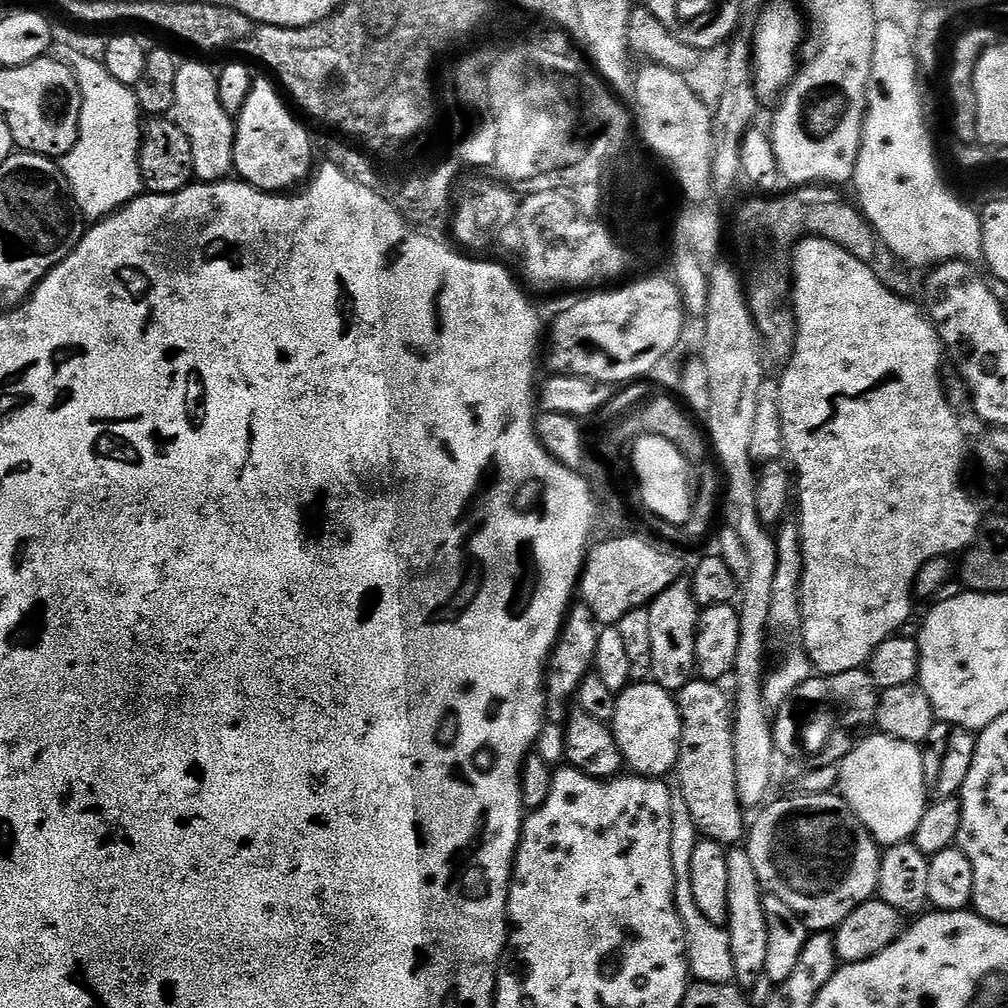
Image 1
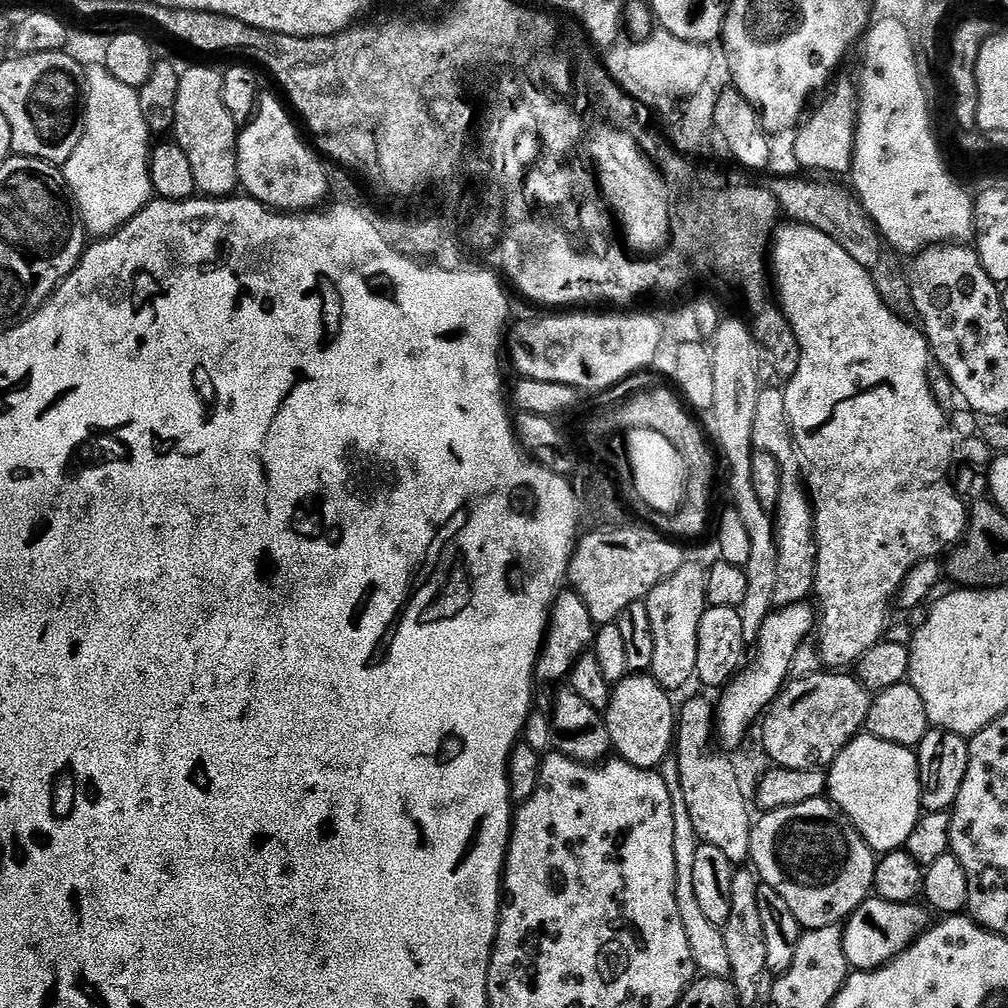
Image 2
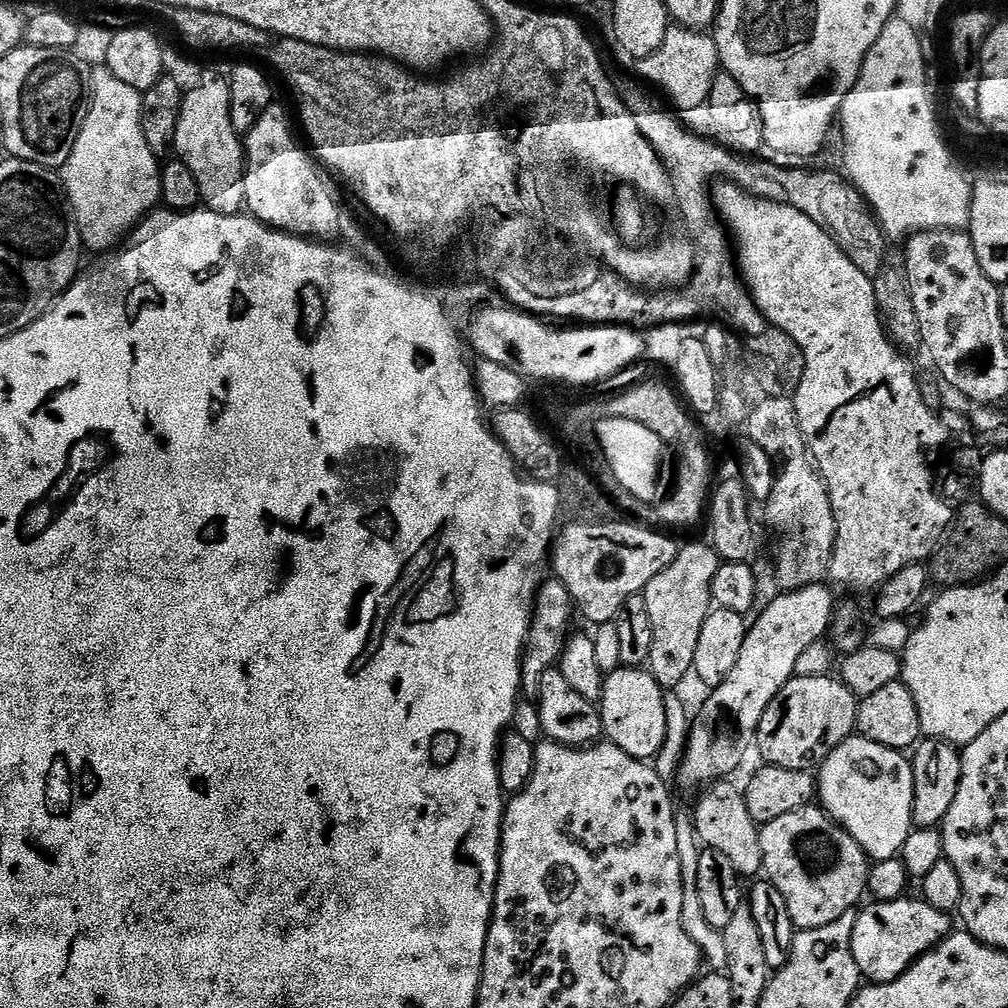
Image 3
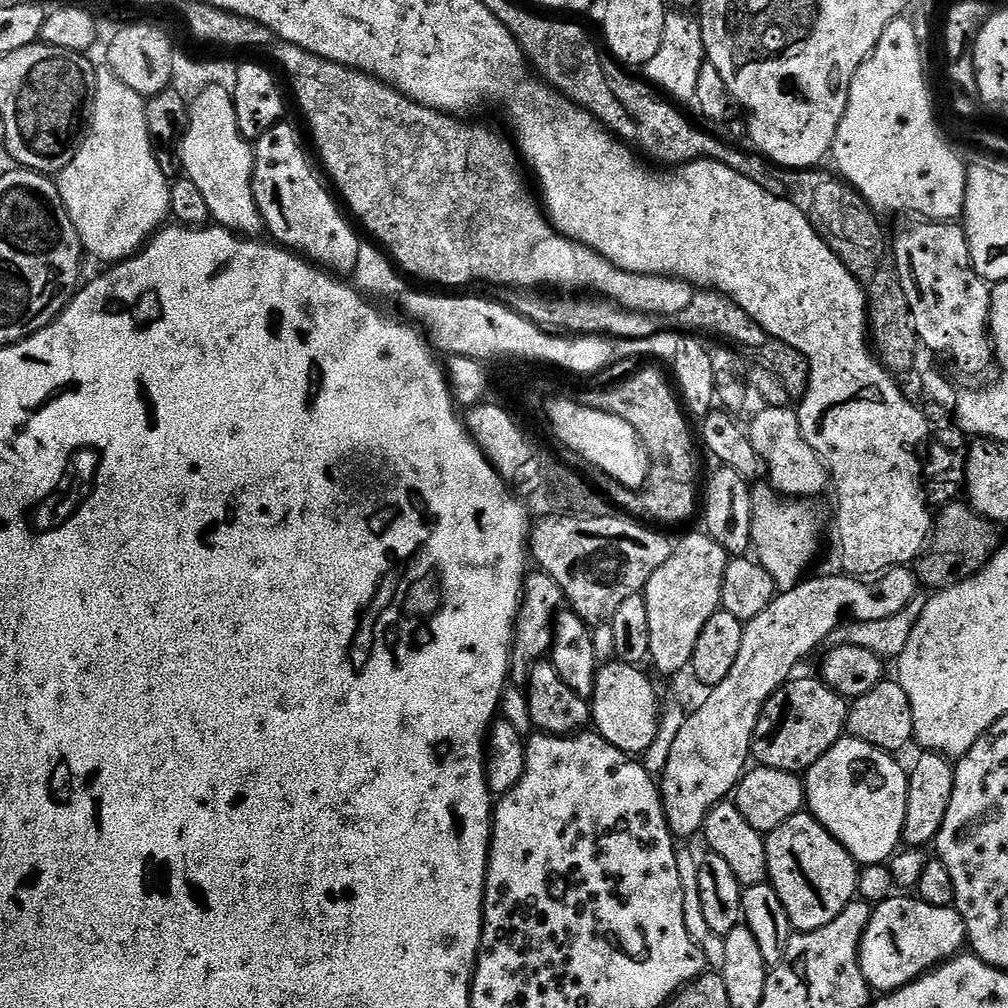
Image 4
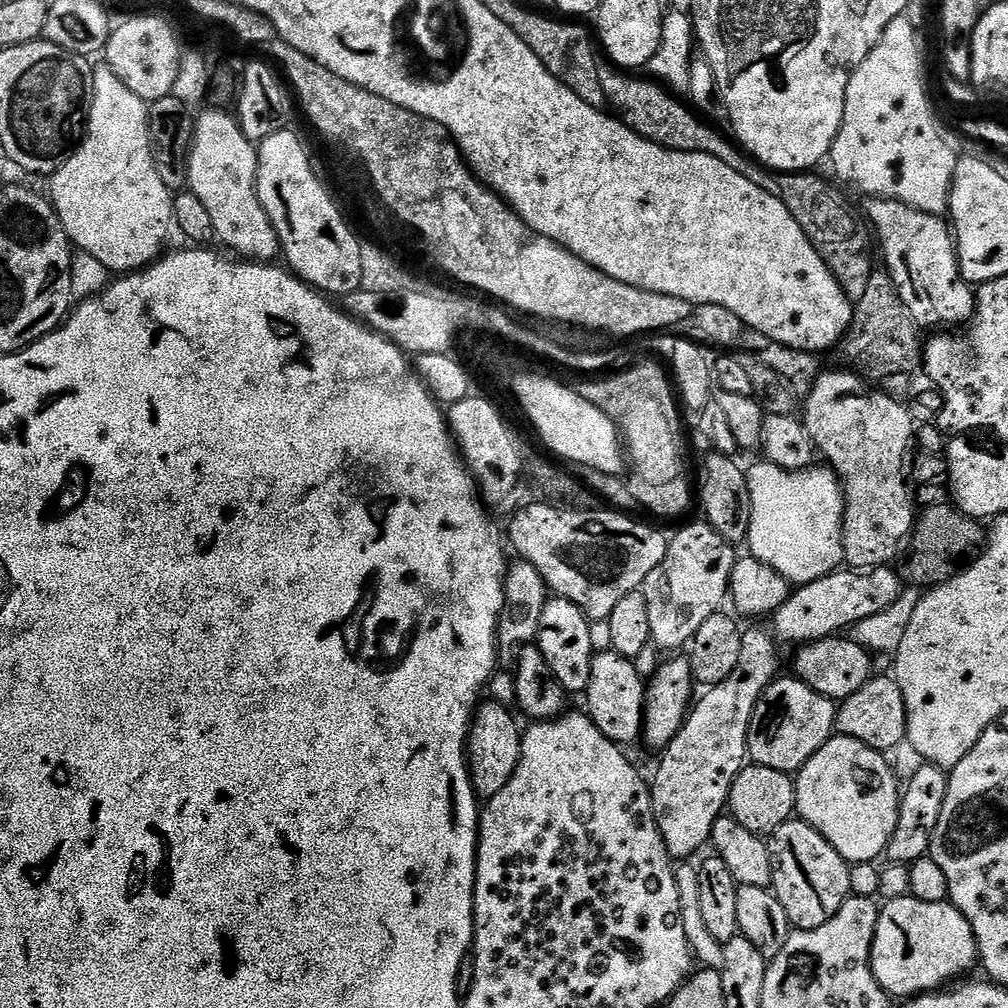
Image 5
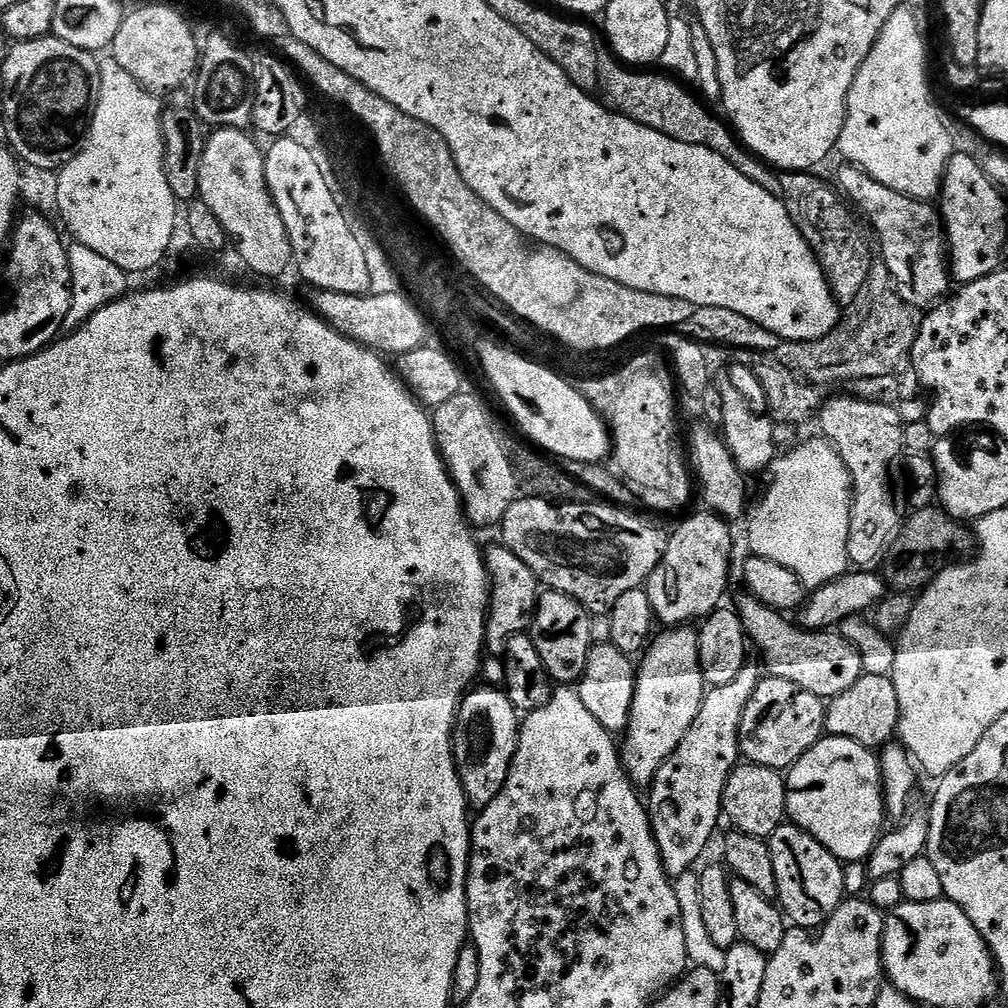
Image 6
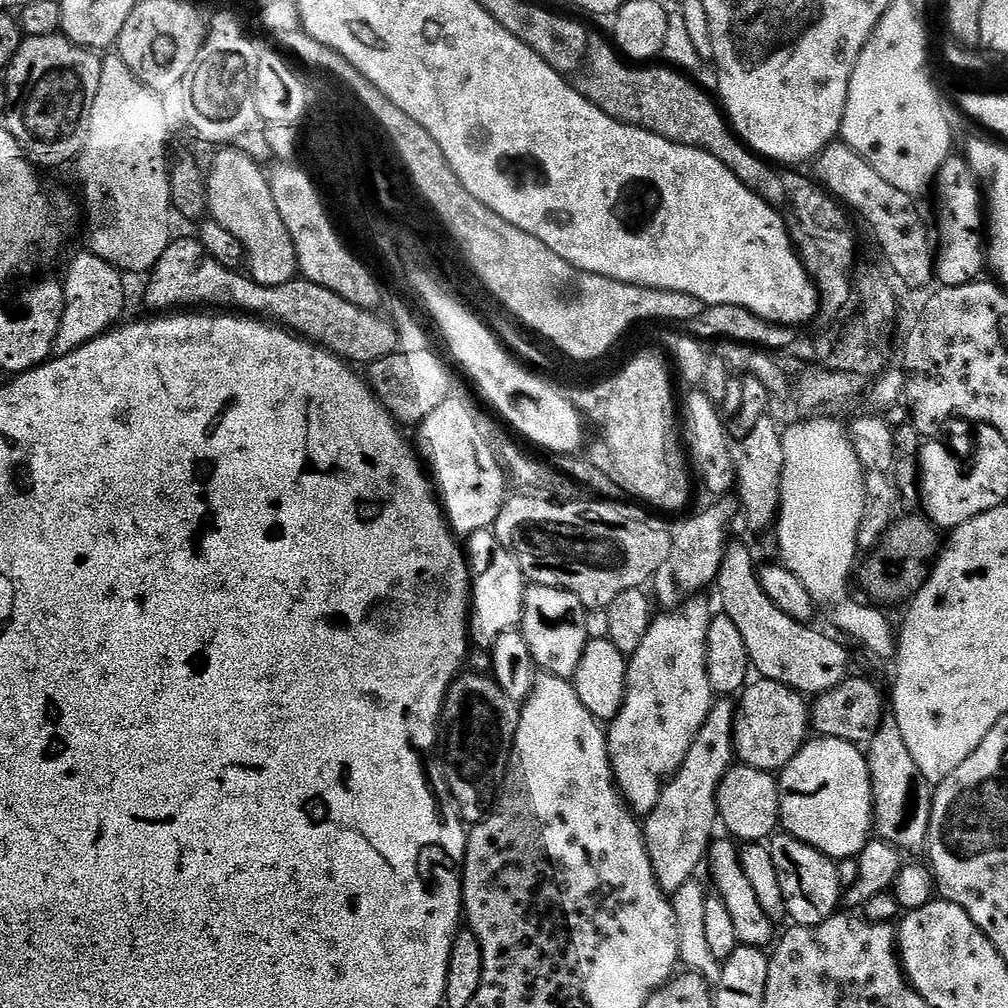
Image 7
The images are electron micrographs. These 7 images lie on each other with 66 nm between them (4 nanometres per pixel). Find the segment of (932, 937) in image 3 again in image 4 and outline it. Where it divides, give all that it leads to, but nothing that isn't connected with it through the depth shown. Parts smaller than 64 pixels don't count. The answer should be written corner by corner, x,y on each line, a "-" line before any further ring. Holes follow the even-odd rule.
897,894
873,907
868,929
860,940
860,965
869,988
887,994
905,988
912,980
919,980
924,973
952,959
963,949
960,947
965,947
967,939
964,919
955,907
930,906
911,895

